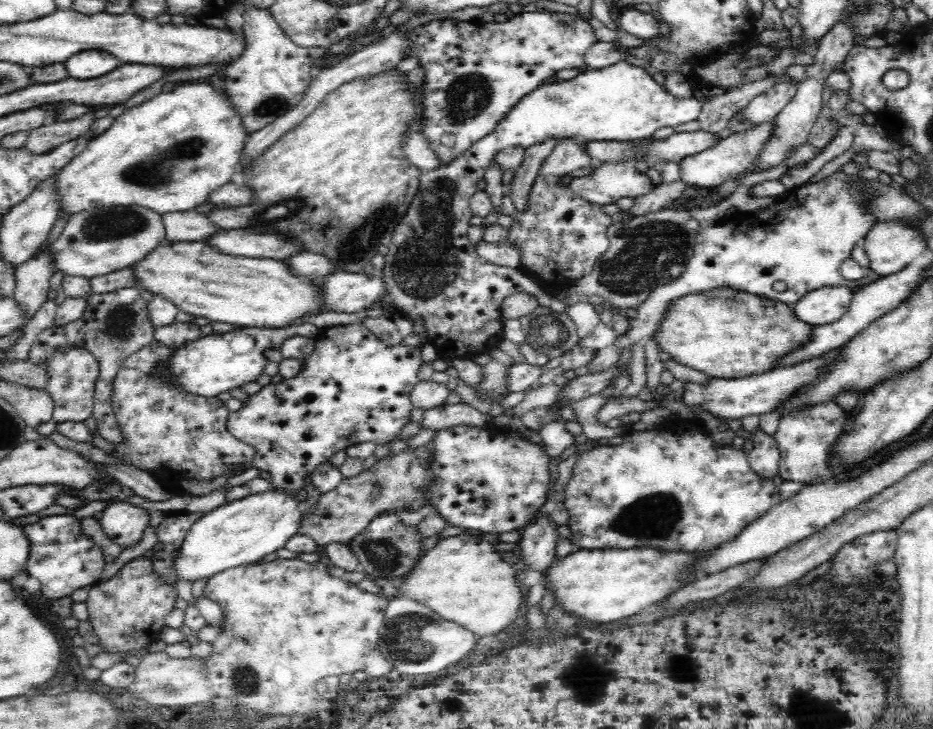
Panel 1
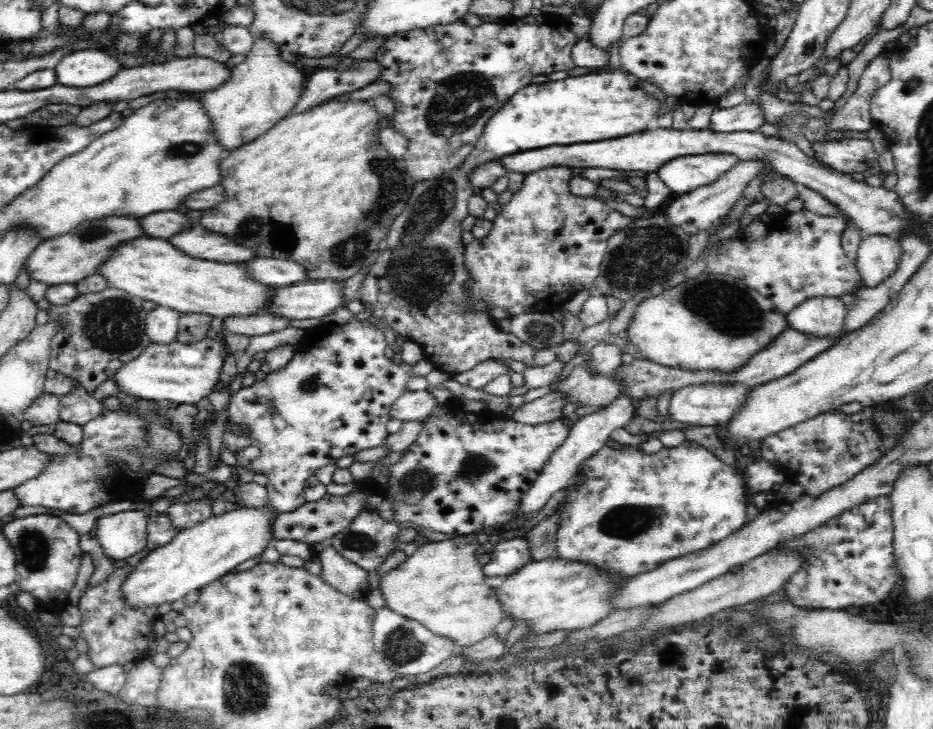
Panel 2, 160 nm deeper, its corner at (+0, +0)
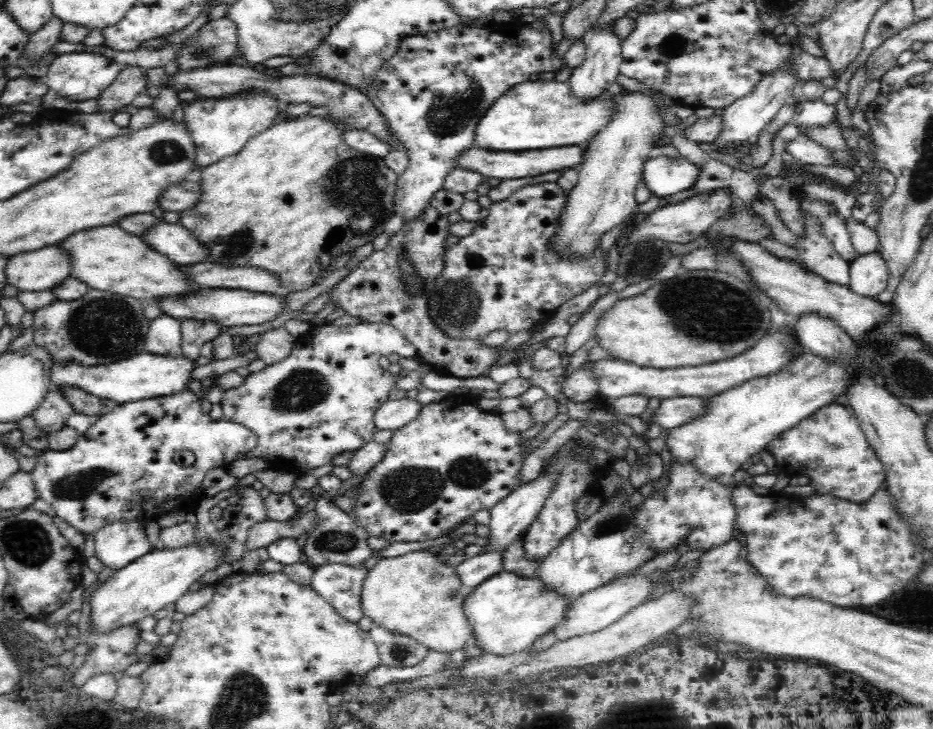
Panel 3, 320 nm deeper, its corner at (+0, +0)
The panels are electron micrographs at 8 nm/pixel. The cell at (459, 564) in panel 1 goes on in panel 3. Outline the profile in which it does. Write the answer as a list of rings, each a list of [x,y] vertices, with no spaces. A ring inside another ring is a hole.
[[[408,552],[402,556],[377,560],[372,568],[366,570],[360,590],[360,609],[362,617],[369,618],[374,625],[378,625],[390,633],[398,633],[426,645],[429,651],[451,652],[458,650],[464,642],[472,638],[472,624],[463,614],[464,598],[467,595],[462,588],[455,567],[450,567],[436,559],[430,552]]]

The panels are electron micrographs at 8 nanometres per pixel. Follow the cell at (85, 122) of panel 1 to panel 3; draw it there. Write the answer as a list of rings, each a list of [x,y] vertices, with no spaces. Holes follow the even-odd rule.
[[[135,65],[122,66],[114,82],[98,98],[99,112],[117,112],[132,105],[134,99],[145,94],[150,82],[148,68]]]

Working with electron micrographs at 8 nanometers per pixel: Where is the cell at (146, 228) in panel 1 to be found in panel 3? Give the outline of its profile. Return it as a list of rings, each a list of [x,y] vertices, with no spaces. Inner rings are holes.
[[[58,245],[11,256],[4,266],[7,285],[25,292],[51,290],[67,280],[72,272],[70,257]]]

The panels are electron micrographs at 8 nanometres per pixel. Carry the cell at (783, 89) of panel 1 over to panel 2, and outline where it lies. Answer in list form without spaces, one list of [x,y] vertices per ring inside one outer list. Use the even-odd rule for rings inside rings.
[[[743,102],[732,108],[716,107],[707,120],[706,129],[714,133],[759,130],[765,124],[761,104]]]

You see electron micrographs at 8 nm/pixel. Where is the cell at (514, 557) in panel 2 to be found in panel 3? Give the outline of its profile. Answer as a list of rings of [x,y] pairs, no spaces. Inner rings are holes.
[[[502,553],[478,554],[466,557],[458,566],[455,566],[456,576],[459,576],[462,588],[466,593],[472,592],[484,580],[492,578],[502,570]]]

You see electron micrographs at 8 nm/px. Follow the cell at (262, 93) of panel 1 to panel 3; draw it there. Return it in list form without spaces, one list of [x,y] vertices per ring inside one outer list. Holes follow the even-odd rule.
[[[244,92],[223,99],[208,98],[208,102],[190,102],[183,115],[184,127],[196,147],[196,168],[202,169],[216,164],[222,157],[240,152],[253,136],[258,136],[274,125],[274,118],[278,116],[278,102],[272,100],[268,93]]]

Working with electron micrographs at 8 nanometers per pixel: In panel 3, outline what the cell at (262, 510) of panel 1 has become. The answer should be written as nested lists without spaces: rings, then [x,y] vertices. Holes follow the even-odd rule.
[[[196,541],[189,547],[156,550],[140,556],[124,568],[113,572],[110,578],[91,593],[89,632],[107,633],[117,628],[132,626],[167,605],[172,608],[190,584],[196,582],[204,572],[220,565],[220,558],[221,552],[217,552],[209,542],[200,547]]]

